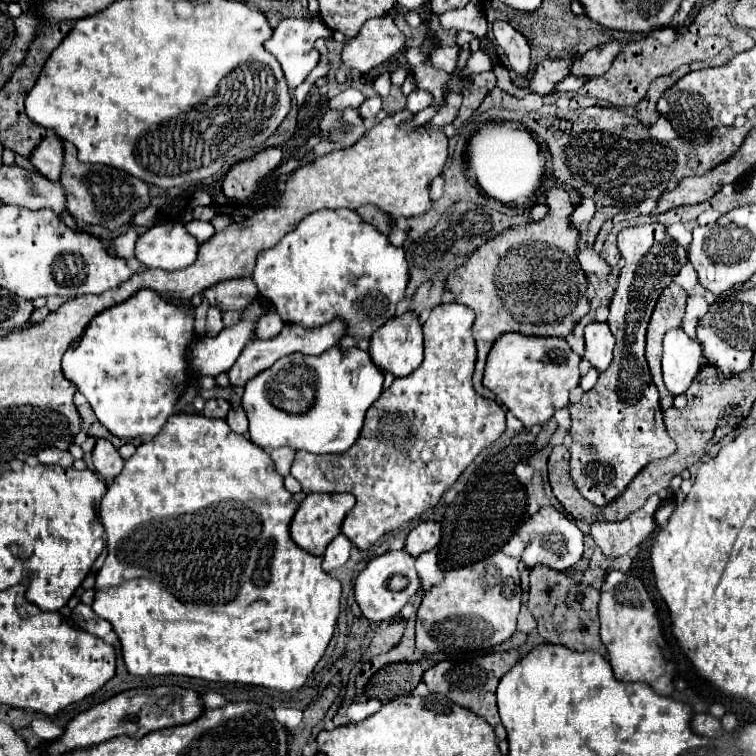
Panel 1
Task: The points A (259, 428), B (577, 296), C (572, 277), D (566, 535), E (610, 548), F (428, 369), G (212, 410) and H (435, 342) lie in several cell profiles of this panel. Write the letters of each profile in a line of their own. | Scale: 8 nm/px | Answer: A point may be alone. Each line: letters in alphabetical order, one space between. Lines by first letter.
A
B C
D
E
F H
G

